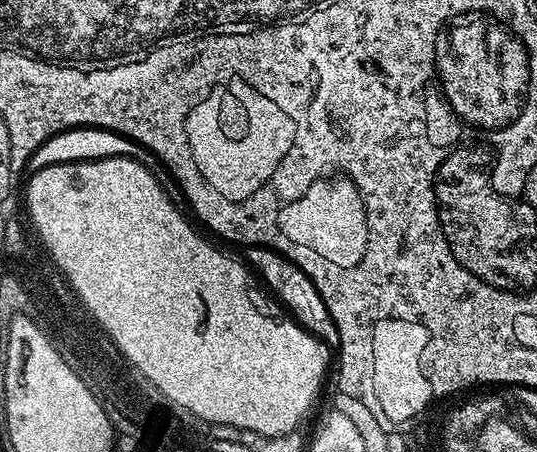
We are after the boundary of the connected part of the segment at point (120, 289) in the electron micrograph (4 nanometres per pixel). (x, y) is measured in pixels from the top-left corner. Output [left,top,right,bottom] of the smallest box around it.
[25,157,330,436]

